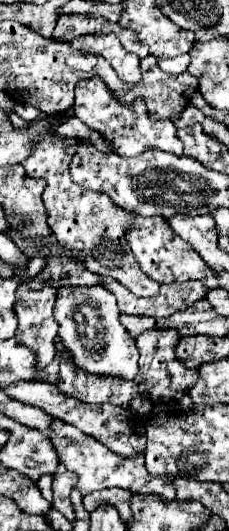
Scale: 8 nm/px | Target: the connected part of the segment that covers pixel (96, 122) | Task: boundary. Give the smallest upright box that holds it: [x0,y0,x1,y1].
[73,77,183,157]

